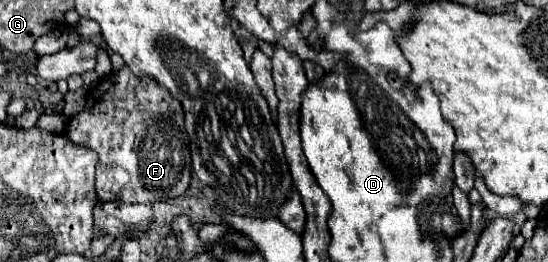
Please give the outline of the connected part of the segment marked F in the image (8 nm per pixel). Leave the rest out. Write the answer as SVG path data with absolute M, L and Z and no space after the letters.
M126 65L90 89L86 107L70 117L66 137L98 153L96 193L102 201L156 203L188 189L192 159L182 105L156 79L130 75Z

